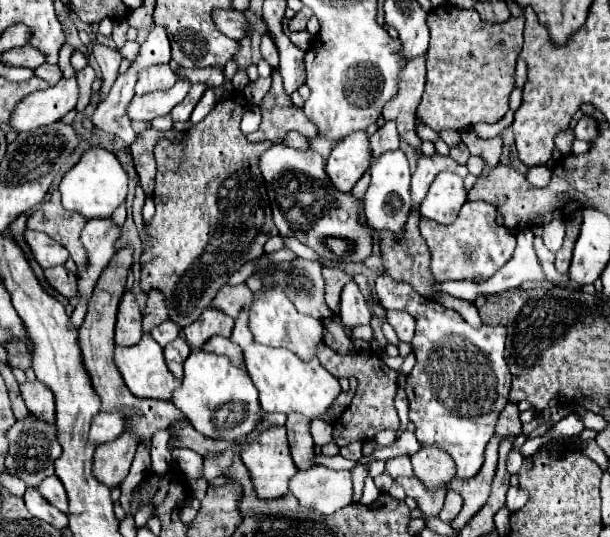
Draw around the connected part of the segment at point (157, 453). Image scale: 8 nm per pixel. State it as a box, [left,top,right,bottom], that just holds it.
[151,426,172,475]

